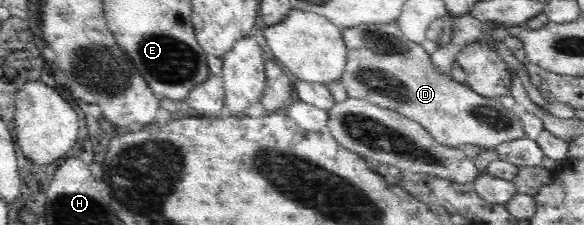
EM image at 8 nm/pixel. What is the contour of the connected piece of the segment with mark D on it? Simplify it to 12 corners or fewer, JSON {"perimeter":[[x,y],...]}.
{"perimeter":[[389,24],[340,27],[339,80],[445,146],[526,136],[519,115]]}

